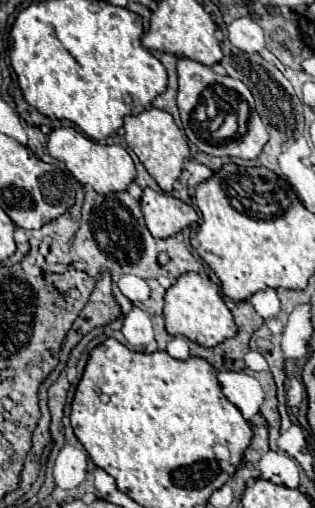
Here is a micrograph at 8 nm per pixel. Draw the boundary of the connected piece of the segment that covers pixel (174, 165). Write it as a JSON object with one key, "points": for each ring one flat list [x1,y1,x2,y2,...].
{"points":[[148,107,140,115,124,119,123,129,128,147,138,155,140,163,146,167,146,171,152,175,152,179,160,185,160,189,164,193,170,193,174,181,180,177,186,161,190,159,190,147,182,135,182,131,178,129,174,117,164,109]]}

